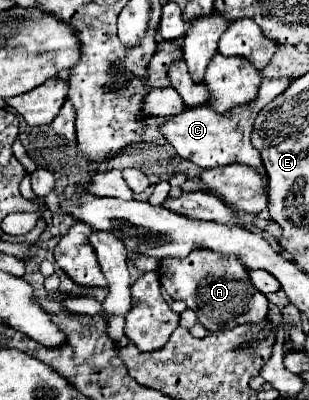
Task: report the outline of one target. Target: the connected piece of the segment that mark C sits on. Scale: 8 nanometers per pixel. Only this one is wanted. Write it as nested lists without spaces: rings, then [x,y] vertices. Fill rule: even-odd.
[[[273,78],[269,82],[263,82],[259,86],[257,98],[253,102],[247,102],[245,106],[235,106],[229,112],[215,112],[211,106],[197,106],[197,108],[185,108],[179,116],[171,118],[169,122],[165,122],[161,126],[161,134],[167,138],[167,142],[177,150],[177,154],[181,158],[187,158],[191,162],[195,162],[197,166],[201,166],[203,170],[207,168],[217,168],[217,166],[227,166],[227,164],[247,164],[251,168],[257,170],[257,174],[261,174],[261,178],[265,180],[265,168],[261,162],[259,152],[251,146],[251,130],[253,130],[253,120],[257,116],[257,112],[267,106],[277,94],[285,92],[289,82],[293,82],[293,78]]]

